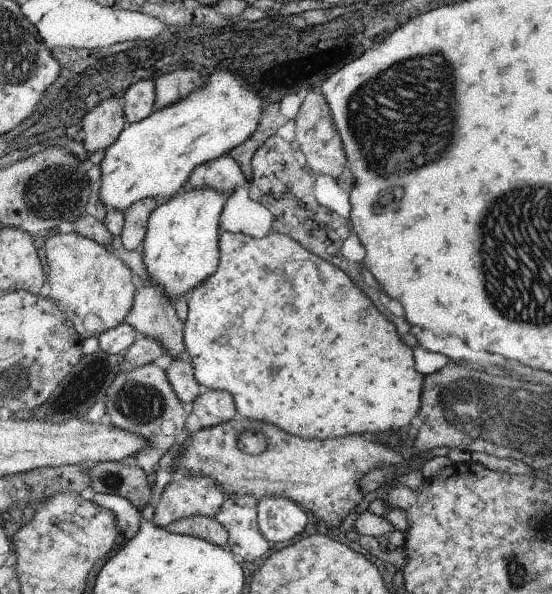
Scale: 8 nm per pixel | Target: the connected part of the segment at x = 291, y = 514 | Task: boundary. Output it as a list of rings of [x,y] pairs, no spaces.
[[[263,497],[257,501],[257,527],[269,543],[291,541],[303,531],[307,517],[303,507],[285,497]]]

